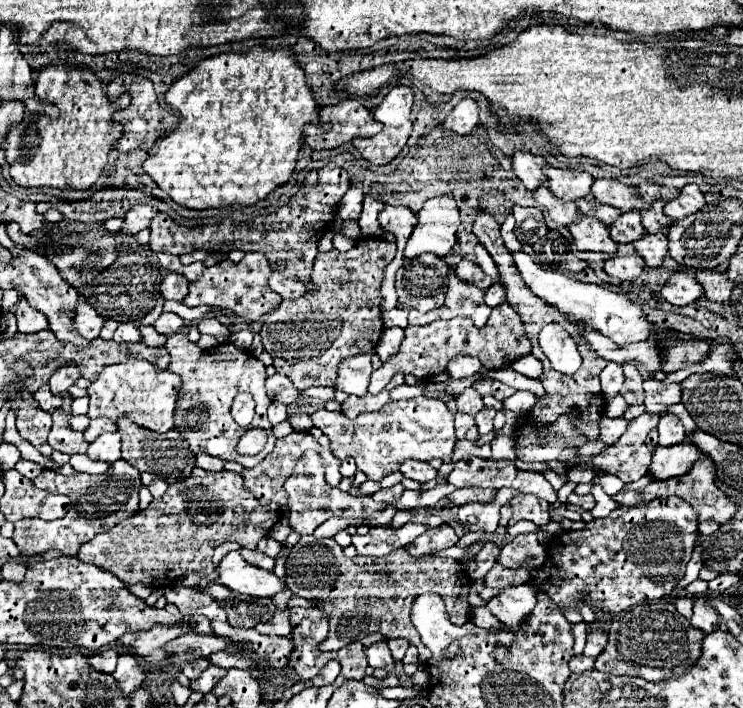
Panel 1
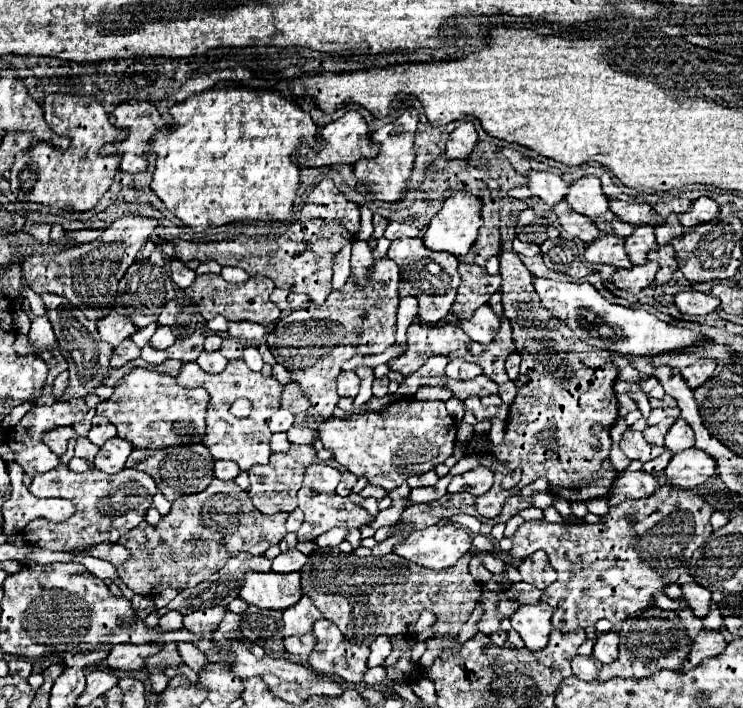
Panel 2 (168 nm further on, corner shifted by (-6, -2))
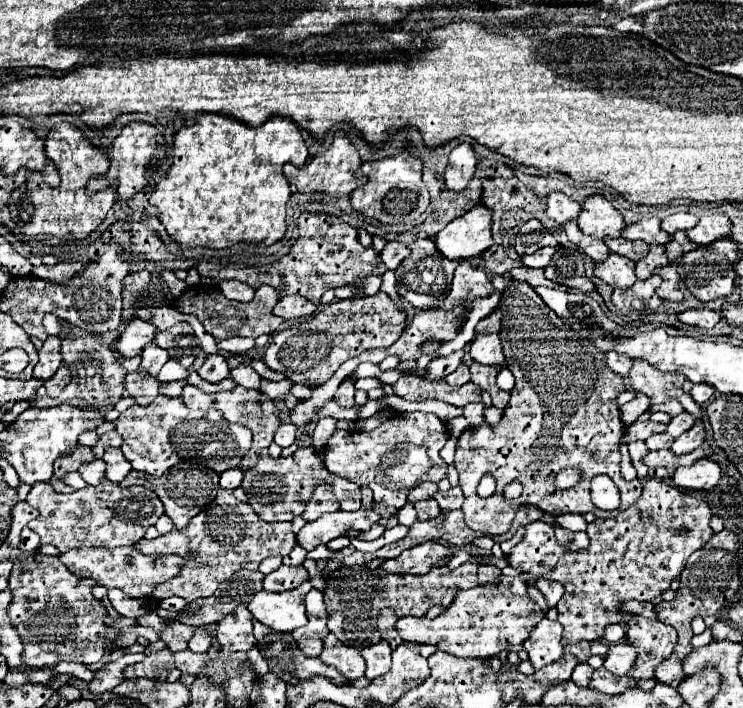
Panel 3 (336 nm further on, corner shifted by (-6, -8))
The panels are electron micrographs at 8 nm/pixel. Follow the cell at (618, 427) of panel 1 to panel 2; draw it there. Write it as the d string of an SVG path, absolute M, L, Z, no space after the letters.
M628 428L624 432L624 436L620 440L620 448L630 460L640 460L640 462L648 462L648 460L652 460L664 452L664 448L660 448L660 446L646 444L644 436L632 428Z

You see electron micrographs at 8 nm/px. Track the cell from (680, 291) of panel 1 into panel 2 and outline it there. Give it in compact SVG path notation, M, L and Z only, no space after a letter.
M680 290L674 296L674 304L682 314L710 314L718 308L720 300L712 294L696 292L696 290Z

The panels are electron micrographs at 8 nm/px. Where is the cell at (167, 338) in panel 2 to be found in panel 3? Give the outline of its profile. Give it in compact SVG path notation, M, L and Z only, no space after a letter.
M150 344L150 346L146 346L146 350L142 352L140 372L142 372L144 376L154 376L154 378L156 378L158 372L160 372L160 368L164 366L166 360L168 360L166 350L158 348L156 344Z

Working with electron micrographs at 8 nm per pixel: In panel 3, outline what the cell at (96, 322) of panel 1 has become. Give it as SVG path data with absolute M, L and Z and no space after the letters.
M134 318L126 330L120 334L118 342L116 342L116 348L118 352L122 352L122 356L126 358L134 358L138 356L148 344L154 342L158 330L150 324L150 322L144 322L144 320L138 320Z

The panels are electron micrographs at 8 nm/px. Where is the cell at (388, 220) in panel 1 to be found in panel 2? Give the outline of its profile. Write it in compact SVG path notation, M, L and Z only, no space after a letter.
M388 222L384 236L388 240L396 240L396 238L402 238L402 236L424 236L424 230L414 228L408 222Z

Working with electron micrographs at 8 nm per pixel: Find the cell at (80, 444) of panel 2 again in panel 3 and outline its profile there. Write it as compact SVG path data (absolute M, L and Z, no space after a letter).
M102 460L88 462L86 466L82 466L82 468L80 468L80 476L82 476L88 484L92 484L92 486L100 484L100 480L104 478L104 474L106 474L106 466L104 466L104 462L102 462Z

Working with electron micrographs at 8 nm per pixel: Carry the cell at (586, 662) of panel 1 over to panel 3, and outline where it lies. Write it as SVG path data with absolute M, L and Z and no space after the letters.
M578 664L572 672L572 682L580 688L588 688L588 682L590 682L590 676L592 676L592 668L588 664Z

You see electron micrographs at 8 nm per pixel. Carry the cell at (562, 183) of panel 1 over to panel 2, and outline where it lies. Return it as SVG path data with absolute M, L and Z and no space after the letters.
M582 176L578 180L574 180L568 186L568 194L566 194L566 202L580 214L588 216L588 218L614 218L614 214L608 208L608 198L602 192L600 180L596 176Z

